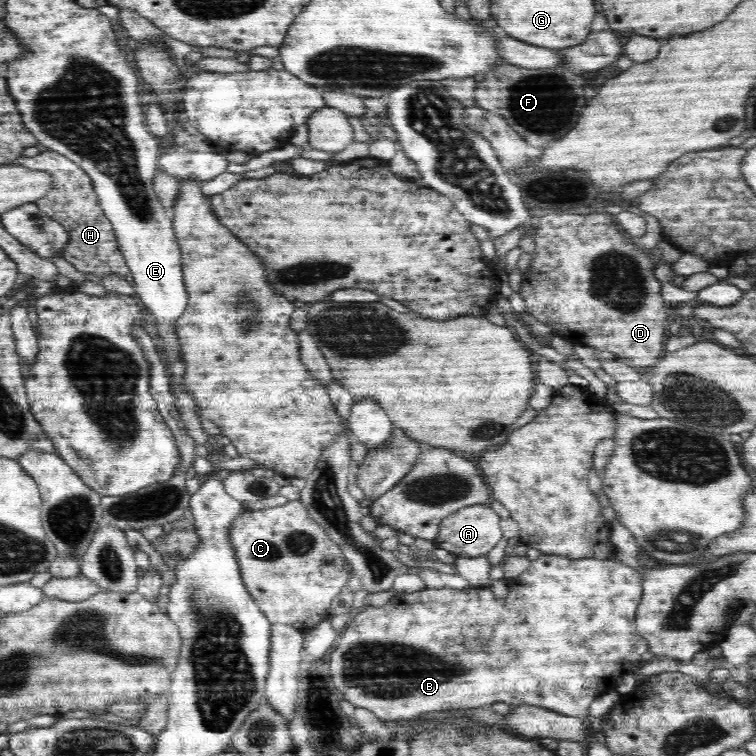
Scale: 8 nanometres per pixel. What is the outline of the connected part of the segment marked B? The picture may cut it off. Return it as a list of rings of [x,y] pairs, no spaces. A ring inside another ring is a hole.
[[[540,554],[540,556],[533,560],[528,567],[528,570],[525,570],[520,576],[517,576],[516,579],[509,581],[510,583],[510,591],[508,592],[506,598],[504,599],[496,599],[492,593],[492,589],[489,588],[474,588],[469,587],[466,589],[456,590],[454,588],[442,588],[440,590],[433,590],[432,588],[425,588],[423,590],[418,591],[417,593],[397,593],[395,597],[392,597],[391,601],[387,602],[383,606],[380,607],[372,607],[365,606],[360,609],[360,612],[354,617],[354,619],[350,620],[351,625],[347,625],[346,628],[341,634],[340,642],[338,642],[338,646],[331,653],[331,658],[329,661],[329,675],[332,677],[333,684],[336,686],[342,694],[344,694],[344,699],[348,700],[352,706],[358,708],[366,708],[366,710],[370,710],[373,712],[380,720],[394,720],[398,722],[404,722],[408,719],[414,719],[418,717],[420,714],[425,714],[427,712],[434,711],[457,711],[459,709],[467,709],[467,708],[480,708],[480,707],[489,707],[493,702],[505,702],[508,705],[530,705],[545,708],[546,710],[551,710],[564,716],[576,717],[576,718],[588,718],[588,708],[590,708],[590,703],[594,698],[598,698],[601,694],[608,692],[610,689],[614,689],[617,684],[621,682],[621,677],[625,674],[634,675],[636,670],[638,670],[643,661],[641,660],[642,654],[648,651],[648,643],[645,638],[642,638],[638,632],[636,632],[636,628],[634,628],[634,614],[636,614],[636,610],[638,608],[638,604],[640,604],[640,600],[643,596],[643,578],[642,573],[640,571],[636,571],[636,569],[618,561],[617,559],[599,559],[599,558],[579,558],[579,559],[570,559],[565,556],[558,556],[556,554]]]

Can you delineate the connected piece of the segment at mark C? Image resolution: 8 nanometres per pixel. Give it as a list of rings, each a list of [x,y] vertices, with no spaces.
[[[298,499],[266,510],[245,510],[229,529],[229,542],[235,550],[246,590],[272,624],[288,624],[301,632],[309,631],[329,617],[327,610],[332,600],[348,586],[351,566],[343,557],[343,552],[312,520]]]

